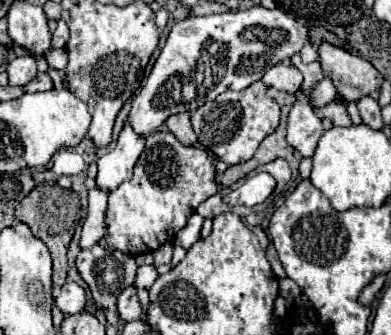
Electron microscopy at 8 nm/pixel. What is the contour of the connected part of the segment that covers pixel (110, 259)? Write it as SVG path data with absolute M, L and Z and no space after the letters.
M95 245L77 255L77 271L89 285L95 305L117 315L117 297L123 289L133 285L137 263L133 255L105 251Z

